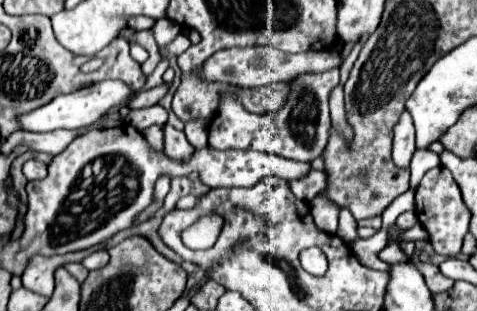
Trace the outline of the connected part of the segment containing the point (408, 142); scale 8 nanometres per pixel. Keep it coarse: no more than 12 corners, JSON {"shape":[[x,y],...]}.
{"shape":[[404,111],[394,127],[392,159],[408,169],[416,143],[414,125]]}

